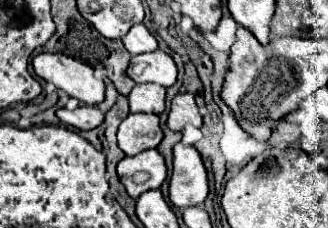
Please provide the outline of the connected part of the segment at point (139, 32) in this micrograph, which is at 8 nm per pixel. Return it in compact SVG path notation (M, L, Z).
M134 25L124 37L122 37L124 47L132 53L148 53L148 51L156 51L158 49L158 39L148 31L146 25Z

